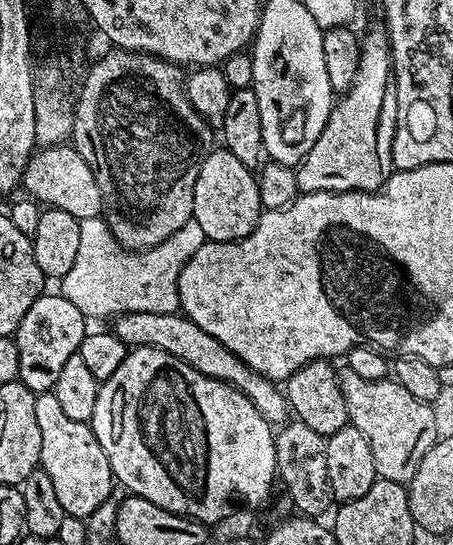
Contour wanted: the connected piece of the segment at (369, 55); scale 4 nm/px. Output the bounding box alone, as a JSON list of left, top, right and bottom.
[295,25,397,194]

